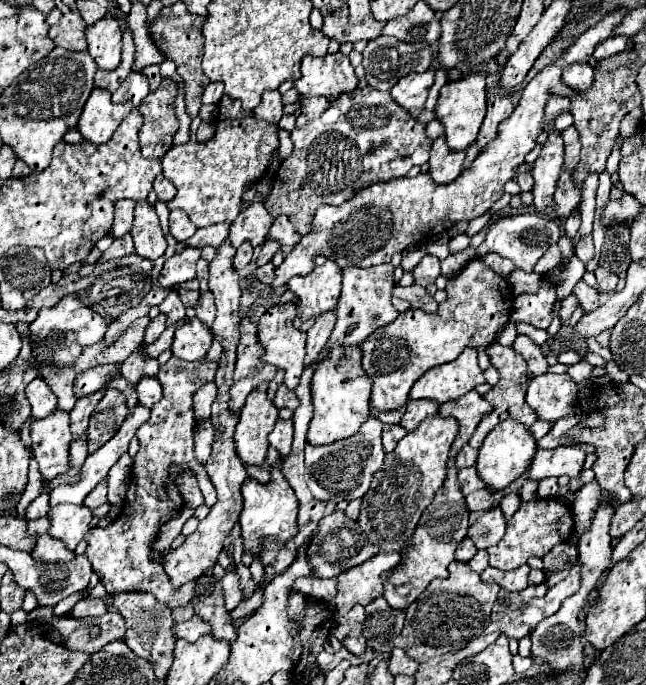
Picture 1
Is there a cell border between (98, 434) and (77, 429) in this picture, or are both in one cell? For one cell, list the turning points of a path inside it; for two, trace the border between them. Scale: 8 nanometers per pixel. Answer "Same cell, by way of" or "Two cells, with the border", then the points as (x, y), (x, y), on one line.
Two cells, with the border (87, 434), (87, 426), (91, 414), (95, 411), (95, 406), (104, 398), (104, 395), (106, 394), (108, 387)

